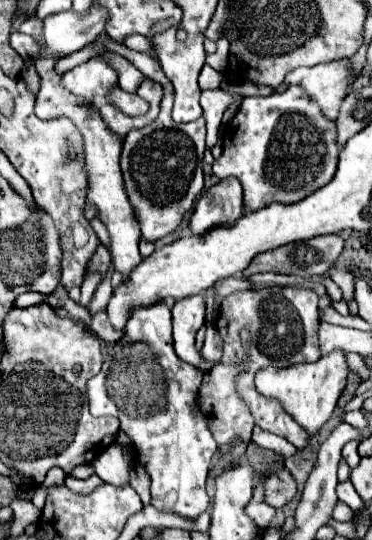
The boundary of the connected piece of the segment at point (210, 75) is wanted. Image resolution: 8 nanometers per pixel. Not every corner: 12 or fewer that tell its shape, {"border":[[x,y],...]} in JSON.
{"border":[[210,65],[202,67],[198,85],[202,91],[218,89],[222,75]]}

